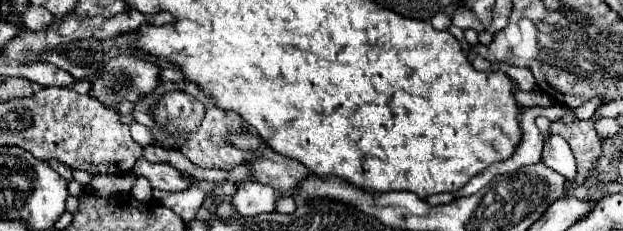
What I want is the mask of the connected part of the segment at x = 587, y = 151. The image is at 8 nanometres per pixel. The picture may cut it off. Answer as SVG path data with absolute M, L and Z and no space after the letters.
M557 120L551 124L551 132L561 134L567 140L567 144L571 146L573 156L577 160L577 178L575 178L575 182L567 182L567 188L569 186L575 188L575 186L583 184L587 180L587 176L591 174L595 160L601 156L601 140L595 134L593 120L575 120L569 126L565 126Z

